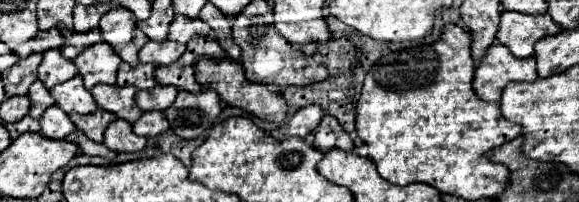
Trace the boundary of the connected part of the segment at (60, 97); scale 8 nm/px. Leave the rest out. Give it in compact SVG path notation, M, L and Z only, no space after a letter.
M79 74L75 78L51 88L51 96L55 100L55 106L59 106L67 114L69 112L91 114L93 110L97 110L97 104L93 100L91 92L85 90Z

